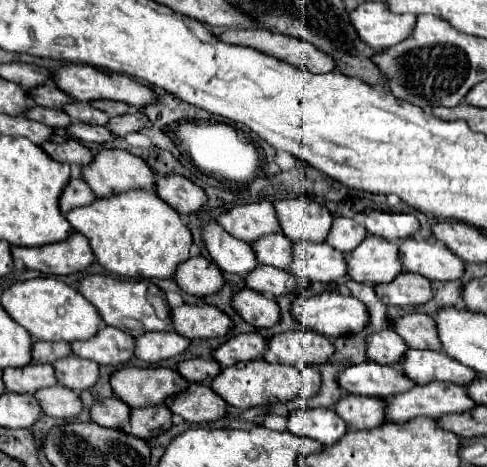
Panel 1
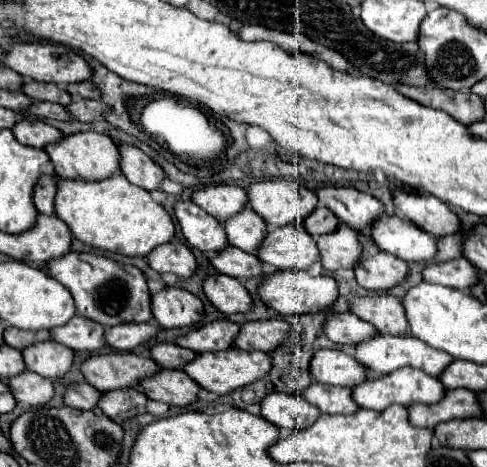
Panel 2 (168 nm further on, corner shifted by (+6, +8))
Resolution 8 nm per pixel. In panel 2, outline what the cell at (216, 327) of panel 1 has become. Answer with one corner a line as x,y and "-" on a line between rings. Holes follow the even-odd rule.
163,288
151,294
151,312
161,328
185,328
203,320
203,302
187,290

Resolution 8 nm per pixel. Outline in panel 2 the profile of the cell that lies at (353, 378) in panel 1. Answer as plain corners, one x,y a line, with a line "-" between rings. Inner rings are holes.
317,350
309,360
309,370
315,382
353,388
367,380
367,370
341,350

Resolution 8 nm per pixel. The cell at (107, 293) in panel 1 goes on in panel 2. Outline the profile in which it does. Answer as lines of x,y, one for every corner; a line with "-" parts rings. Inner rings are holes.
69,252
47,262
47,274
61,282
73,296
75,308
81,316
99,322
103,326
117,326
125,322
149,322
151,320
151,295
145,276
135,266
121,266
119,262
93,254
93,252

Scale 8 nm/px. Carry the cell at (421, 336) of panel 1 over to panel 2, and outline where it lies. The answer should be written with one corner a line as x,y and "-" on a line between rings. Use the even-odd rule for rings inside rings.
359,296
349,302
349,310
373,324
381,334
407,334
405,310
395,296

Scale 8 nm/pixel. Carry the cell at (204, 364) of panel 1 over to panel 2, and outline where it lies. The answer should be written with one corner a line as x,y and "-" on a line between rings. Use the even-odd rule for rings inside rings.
157,342
151,346
151,358
161,366
161,368
183,368
187,362
195,358
195,352
189,352
187,348
181,348
171,342

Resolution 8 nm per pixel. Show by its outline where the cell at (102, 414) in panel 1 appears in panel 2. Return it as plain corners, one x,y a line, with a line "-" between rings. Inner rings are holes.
81,382
81,384
69,384
63,394
63,404
77,408
77,410
91,410
97,406
97,400
101,398
101,392
93,390
93,386

